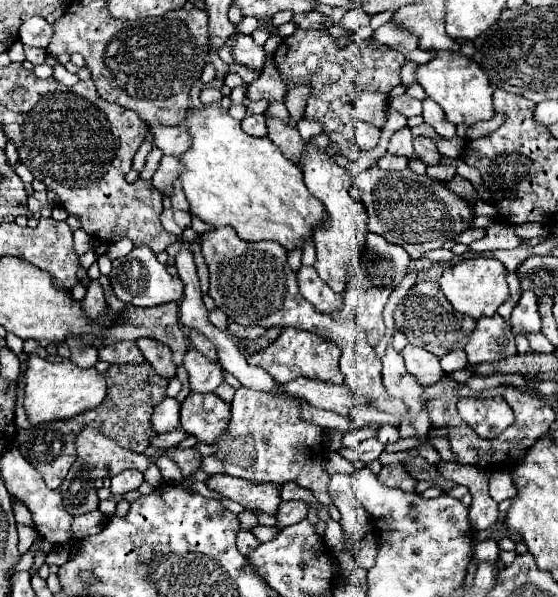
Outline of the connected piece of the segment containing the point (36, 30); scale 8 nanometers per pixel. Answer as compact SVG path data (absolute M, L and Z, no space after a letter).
M32 17L20 27L20 41L28 47L46 49L52 39L54 27L44 17Z

